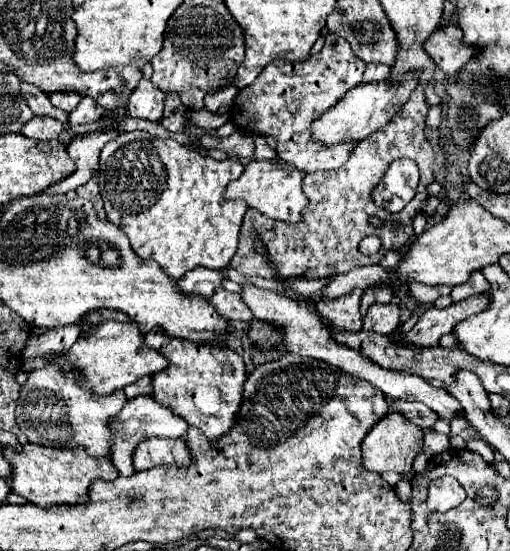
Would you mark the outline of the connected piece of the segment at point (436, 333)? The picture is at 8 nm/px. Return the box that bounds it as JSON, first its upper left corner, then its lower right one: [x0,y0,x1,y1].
[404,295,490,347]

